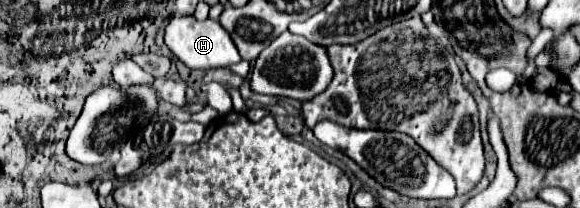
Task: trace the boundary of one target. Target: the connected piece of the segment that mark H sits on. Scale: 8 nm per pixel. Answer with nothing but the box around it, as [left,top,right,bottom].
[164,16,240,70]

